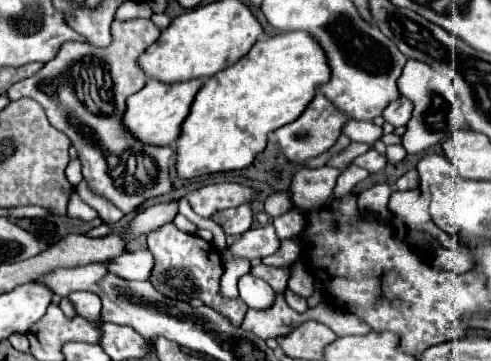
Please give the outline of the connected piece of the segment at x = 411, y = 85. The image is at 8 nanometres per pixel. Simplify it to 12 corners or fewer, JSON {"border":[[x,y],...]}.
{"border":[[409,59],[397,85],[415,105],[403,135],[423,155],[467,127],[459,95]]}

